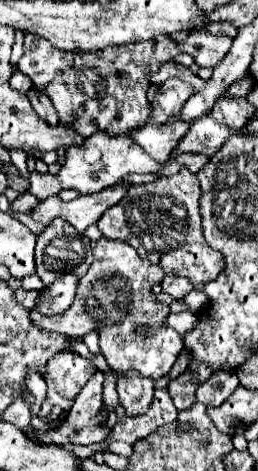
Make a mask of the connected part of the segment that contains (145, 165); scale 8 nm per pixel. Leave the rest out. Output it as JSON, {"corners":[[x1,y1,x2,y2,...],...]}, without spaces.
{"corners":[[95,132,95,136,87,138,87,144,83,144,83,148,69,148,67,150,63,166,57,174,31,172,29,192,39,200,45,200,47,196,59,194,61,190,69,190,69,188,77,188,79,194,93,194,93,192,99,192,103,188,117,184,125,174,157,172,161,166,163,164,159,164,157,160,151,160,151,156,143,154,143,150,127,134,107,136,105,132]]}

